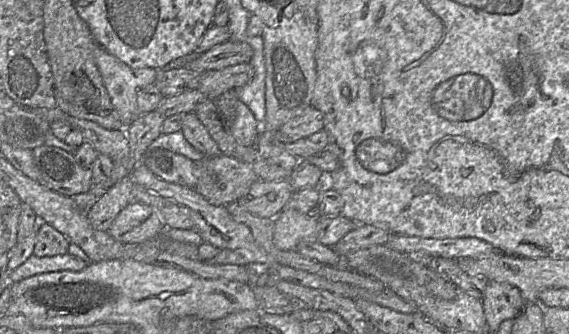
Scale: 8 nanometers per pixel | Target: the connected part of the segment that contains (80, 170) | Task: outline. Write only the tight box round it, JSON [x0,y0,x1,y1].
[33,144,92,197]

